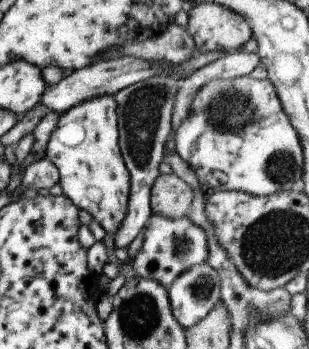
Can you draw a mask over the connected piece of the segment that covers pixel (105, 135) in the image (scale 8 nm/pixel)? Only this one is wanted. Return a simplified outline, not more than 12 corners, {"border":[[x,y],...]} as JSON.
{"border":[[114,96],[60,115],[45,157],[114,236],[131,177]]}

